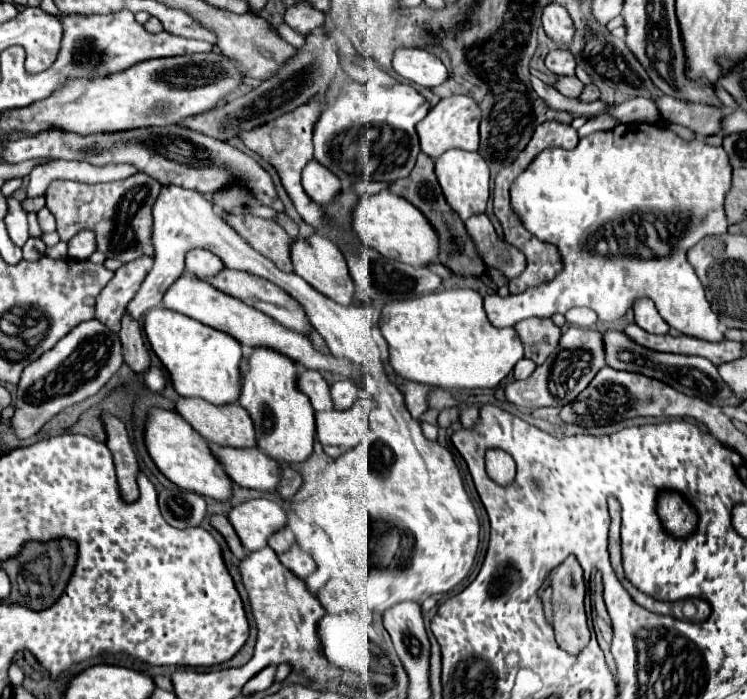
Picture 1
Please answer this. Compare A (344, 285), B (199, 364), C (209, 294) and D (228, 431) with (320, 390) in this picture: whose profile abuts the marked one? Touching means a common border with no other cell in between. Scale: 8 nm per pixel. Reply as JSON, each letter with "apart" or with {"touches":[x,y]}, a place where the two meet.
{"A":"apart","B":"apart","C":{"touches":[312,369]},"D":"apart"}

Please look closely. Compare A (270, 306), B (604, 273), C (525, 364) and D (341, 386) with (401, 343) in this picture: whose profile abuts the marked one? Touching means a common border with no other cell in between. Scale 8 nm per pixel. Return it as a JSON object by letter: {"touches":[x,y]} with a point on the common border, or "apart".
{"A":"apart","B":{"touches":[489,320]},"C":{"touches":[516,363]},"D":"apart"}

